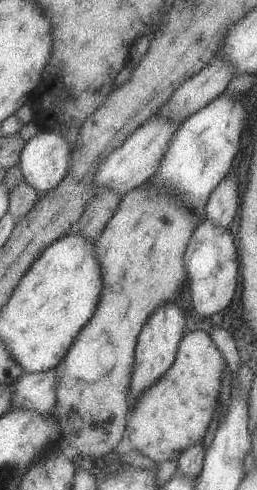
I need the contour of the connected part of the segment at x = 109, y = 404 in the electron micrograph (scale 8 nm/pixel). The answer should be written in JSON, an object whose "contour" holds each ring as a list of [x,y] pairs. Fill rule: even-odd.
{"contour":[[[142,183],[140,186],[133,188],[124,195],[117,206],[116,212],[110,219],[110,222],[106,225],[104,232],[97,238],[97,257],[99,265],[101,266],[104,286],[100,295],[100,300],[95,313],[91,316],[91,319],[86,323],[86,326],[80,330],[78,336],[75,337],[74,344],[69,348],[68,354],[64,357],[64,360],[56,367],[58,384],[57,384],[57,403],[54,412],[56,420],[63,430],[63,440],[66,440],[68,444],[77,450],[77,461],[84,456],[91,456],[93,458],[102,457],[104,454],[112,452],[118,446],[122,436],[124,436],[124,430],[127,429],[127,415],[130,412],[129,402],[129,386],[131,376],[133,373],[133,362],[135,359],[135,346],[137,343],[138,335],[146,320],[150,318],[150,314],[162,306],[162,304],[168,304],[170,300],[174,301],[180,294],[182,294],[182,286],[186,284],[188,276],[186,276],[186,268],[184,268],[184,252],[186,252],[186,246],[190,242],[190,236],[192,232],[196,230],[196,227],[201,223],[200,217],[190,216],[190,212],[187,208],[180,206],[180,202],[176,198],[171,198],[170,195],[163,194],[162,191],[155,191],[154,187],[151,187],[150,183]]]}

